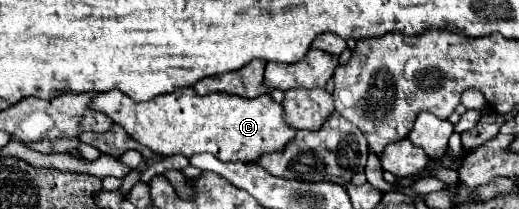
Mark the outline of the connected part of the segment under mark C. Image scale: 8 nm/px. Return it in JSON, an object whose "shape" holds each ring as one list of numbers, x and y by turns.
{"shape":[[188,86,134,104,120,90,110,90,96,94,90,108,110,116,110,120,120,124,136,142,160,156,184,154,190,158,196,152,210,152,222,162,254,162,262,154,280,152,296,134,296,130,284,122,282,106,268,94,258,98,242,98,226,92,198,96,194,88]]}

